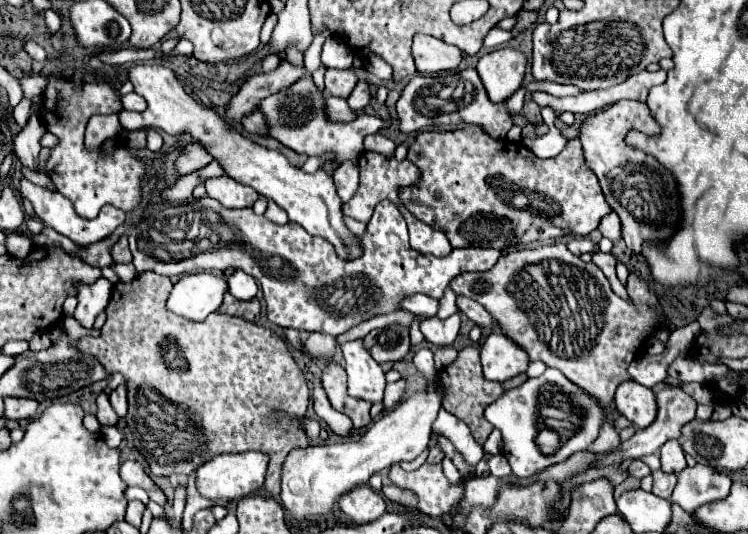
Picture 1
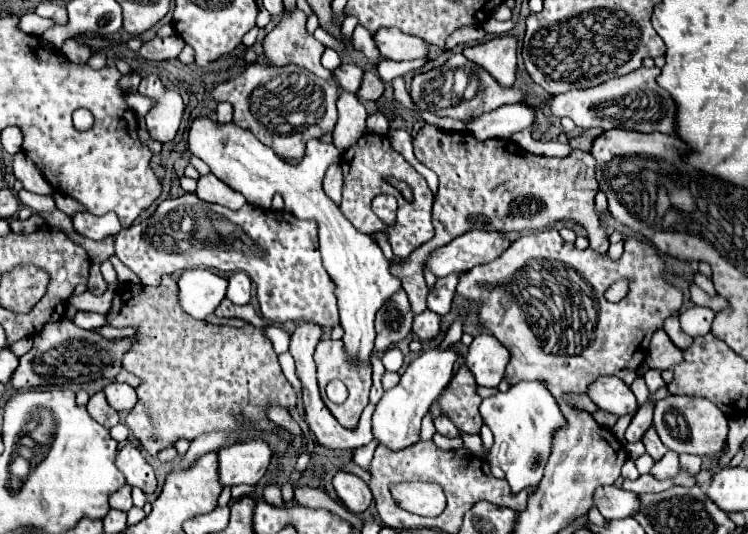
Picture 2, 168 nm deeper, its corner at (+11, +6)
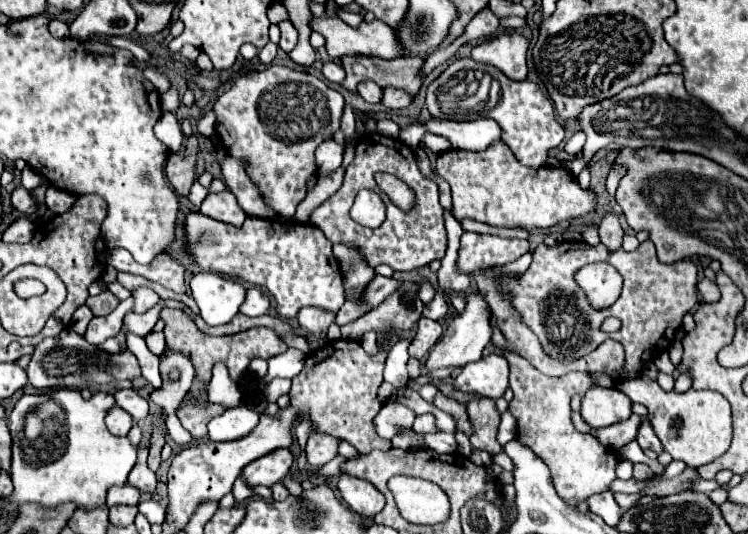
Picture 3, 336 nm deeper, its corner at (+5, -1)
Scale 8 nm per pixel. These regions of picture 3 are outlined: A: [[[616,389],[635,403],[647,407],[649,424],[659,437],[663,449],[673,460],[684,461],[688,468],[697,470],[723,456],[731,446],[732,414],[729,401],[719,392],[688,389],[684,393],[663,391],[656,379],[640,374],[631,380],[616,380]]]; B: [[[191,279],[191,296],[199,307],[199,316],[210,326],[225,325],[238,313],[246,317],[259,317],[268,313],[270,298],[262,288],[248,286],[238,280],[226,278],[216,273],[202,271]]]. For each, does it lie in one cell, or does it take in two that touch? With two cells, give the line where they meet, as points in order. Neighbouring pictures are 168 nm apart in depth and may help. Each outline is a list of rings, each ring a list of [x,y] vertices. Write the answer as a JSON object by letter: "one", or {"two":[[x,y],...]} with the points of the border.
{"A":"one","B":{"two":[[248,286],[245,289],[243,300],[238,306],[238,312]]}}

